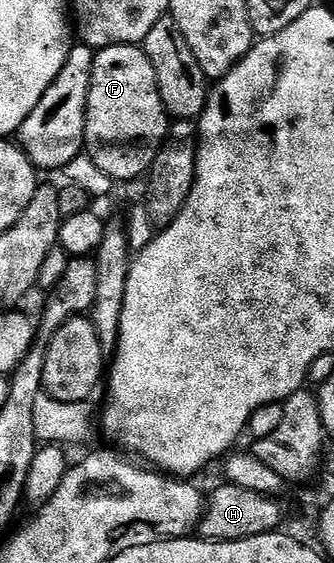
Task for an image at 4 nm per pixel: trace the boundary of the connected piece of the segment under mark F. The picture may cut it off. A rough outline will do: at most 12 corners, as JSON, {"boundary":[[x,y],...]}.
{"boundary":[[141,45],[96,50],[84,152],[144,178],[171,118]]}

